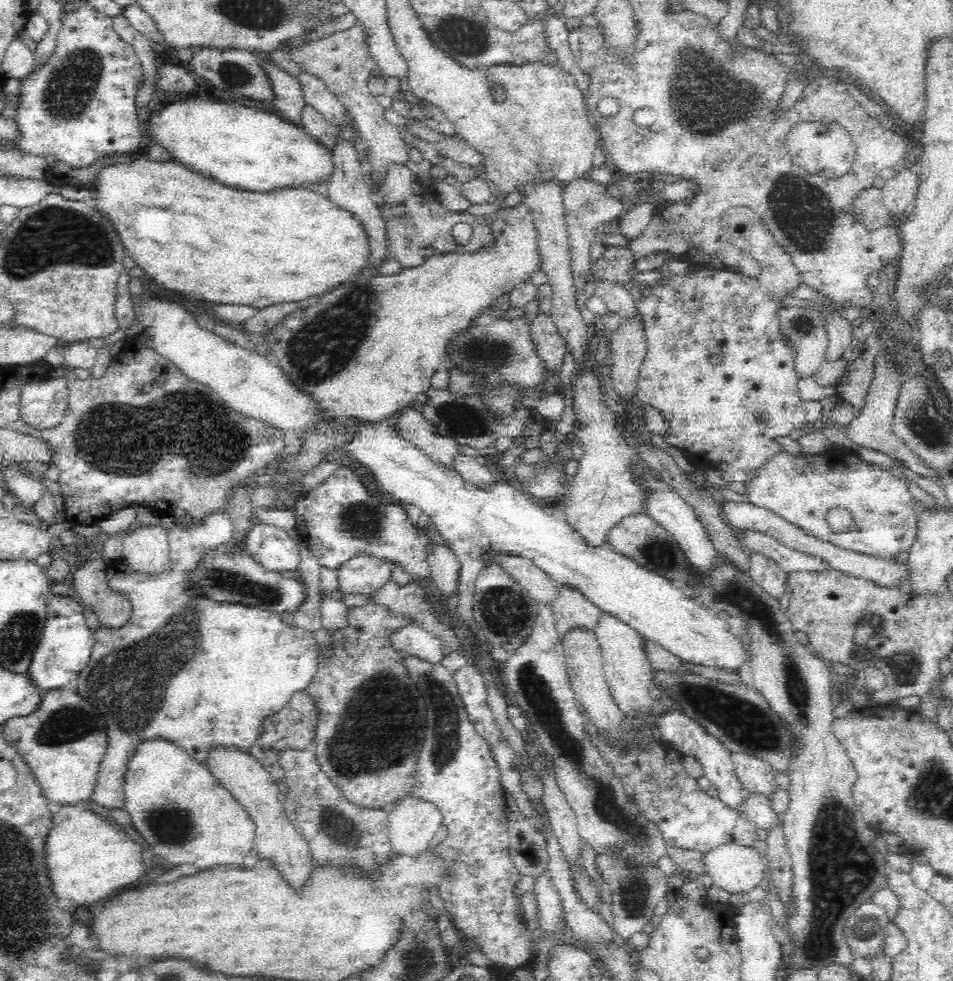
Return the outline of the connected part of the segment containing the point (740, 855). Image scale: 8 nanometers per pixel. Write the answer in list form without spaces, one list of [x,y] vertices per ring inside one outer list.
[[[722,844],[721,846],[709,849],[700,856],[700,863],[703,870],[712,879],[712,884],[730,892],[735,898],[753,889],[760,884],[763,871],[766,870],[766,858],[763,858],[752,847],[744,847],[738,844]]]

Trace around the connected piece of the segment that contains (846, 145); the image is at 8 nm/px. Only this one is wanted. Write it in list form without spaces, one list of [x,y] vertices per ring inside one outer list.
[[[812,120],[796,123],[788,130],[785,137],[786,146],[798,170],[829,179],[840,178],[849,171],[854,158],[854,144],[843,126],[822,120]]]

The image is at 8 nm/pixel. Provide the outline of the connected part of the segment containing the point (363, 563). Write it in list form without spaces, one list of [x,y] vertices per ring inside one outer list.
[[[358,557],[337,568],[340,594],[373,596],[389,580],[393,564],[374,557]]]

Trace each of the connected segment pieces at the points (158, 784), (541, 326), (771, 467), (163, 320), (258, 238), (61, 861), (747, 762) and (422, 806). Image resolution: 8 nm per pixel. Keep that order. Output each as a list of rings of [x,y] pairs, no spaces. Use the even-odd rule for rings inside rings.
[[[163,740],[144,743],[131,761],[125,780],[125,797],[128,814],[134,820],[134,828],[152,846],[154,858],[166,860],[167,867],[192,864],[197,873],[214,868],[234,868],[242,871],[250,864],[250,850],[255,848],[255,825],[233,799],[220,781],[204,767],[188,756],[184,750]]]
[[[539,312],[532,321],[532,337],[535,338],[536,349],[540,357],[546,359],[550,372],[560,368],[567,352],[566,340],[558,333],[555,323],[550,315]]]
[[[784,450],[771,458],[758,475],[745,486],[750,502],[803,528],[806,534],[848,550],[886,558],[902,555],[914,540],[913,496],[903,480],[858,457],[830,452],[826,452],[824,457],[806,454],[795,457]],[[832,506],[845,506],[855,513],[858,519],[854,531],[842,535],[829,534],[824,512]]]
[[[149,297],[139,312],[135,312],[135,318],[139,319],[130,326],[128,339],[140,333],[156,334],[156,347],[160,354],[180,366],[188,377],[210,386],[223,402],[245,418],[263,420],[276,428],[296,433],[308,424],[313,404],[293,388],[276,364],[264,356],[257,356],[201,330],[180,305]]]
[[[138,158],[134,162],[118,160],[116,164],[113,161],[112,164],[105,164],[102,168],[98,168],[90,182],[75,184],[90,192],[92,199],[86,201],[88,207],[92,207],[92,211],[100,213],[104,219],[108,219],[108,222],[112,223],[112,228],[116,230],[120,243],[122,243],[124,254],[128,255],[128,258],[132,259],[136,266],[142,268],[145,278],[152,278],[162,288],[178,290],[194,300],[208,300],[208,302],[222,305],[248,305],[262,309],[283,302],[300,302],[314,294],[322,294],[322,292],[334,288],[350,274],[358,276],[360,270],[366,266],[364,260],[368,256],[368,241],[366,241],[366,235],[364,235],[360,223],[349,212],[330,202],[326,196],[312,191],[308,187],[274,188],[269,189],[268,192],[248,192],[248,190],[222,186],[218,181],[212,182],[212,179],[206,180],[206,177],[194,174],[194,171],[178,162],[152,161],[148,158]]]
[[[66,805],[52,815],[48,835],[42,846],[52,892],[58,900],[72,900],[76,904],[90,904],[104,896],[116,896],[124,886],[136,882],[145,870],[140,860],[145,860],[140,846],[118,834],[110,822],[80,806]]]
[[[731,753],[732,762],[735,764],[735,773],[743,788],[768,794],[776,788],[776,779],[773,768],[762,759],[756,758],[748,753]]]
[[[412,794],[402,797],[389,812],[387,838],[397,857],[417,859],[440,826],[441,815],[436,806]]]

